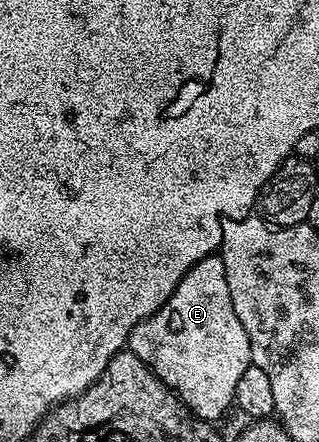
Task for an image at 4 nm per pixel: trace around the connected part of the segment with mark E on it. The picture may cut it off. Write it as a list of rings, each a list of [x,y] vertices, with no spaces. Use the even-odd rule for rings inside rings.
[[[221,255],[200,258],[172,290],[168,302],[130,331],[128,350],[149,366],[202,420],[218,422],[234,404],[236,382],[252,363],[248,334],[232,310]]]

